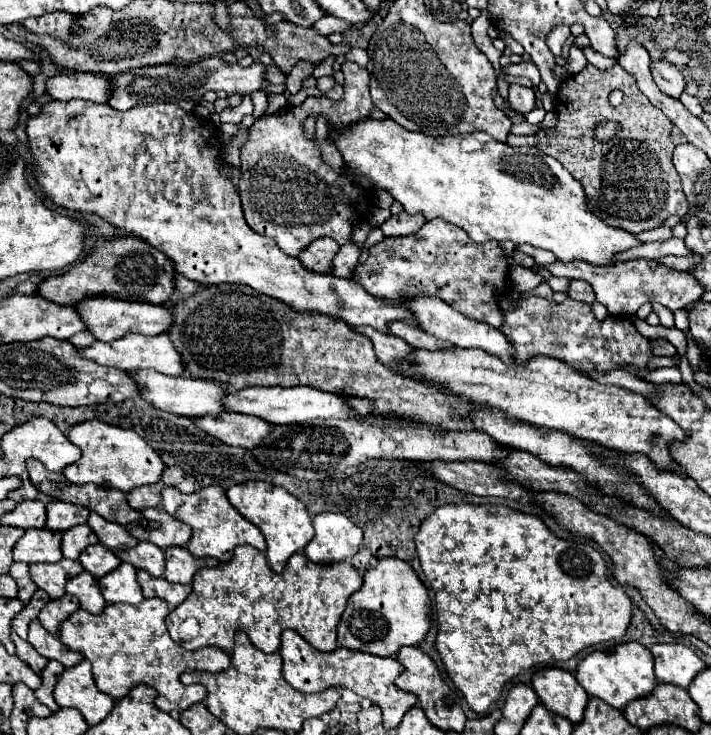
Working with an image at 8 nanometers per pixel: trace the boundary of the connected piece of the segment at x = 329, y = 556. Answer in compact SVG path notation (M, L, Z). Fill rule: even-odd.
M321 512L313 518L315 538L305 546L305 556L317 564L335 564L339 560L351 560L363 540L363 530L355 526L347 516Z

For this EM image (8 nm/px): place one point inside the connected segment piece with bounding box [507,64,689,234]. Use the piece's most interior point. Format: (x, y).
(631, 182)

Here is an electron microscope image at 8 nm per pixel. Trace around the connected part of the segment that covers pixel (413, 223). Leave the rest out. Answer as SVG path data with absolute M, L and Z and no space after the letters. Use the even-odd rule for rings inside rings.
M399 212L391 216L387 222L383 222L381 230L385 236L407 236L407 234L415 234L423 224L425 224L423 214Z

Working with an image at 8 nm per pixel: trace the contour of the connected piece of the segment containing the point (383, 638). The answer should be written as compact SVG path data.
M399 558L377 560L363 576L363 586L357 590L341 616L337 640L351 650L369 652L375 656L395 656L401 646L417 646L429 632L431 602L409 562Z

